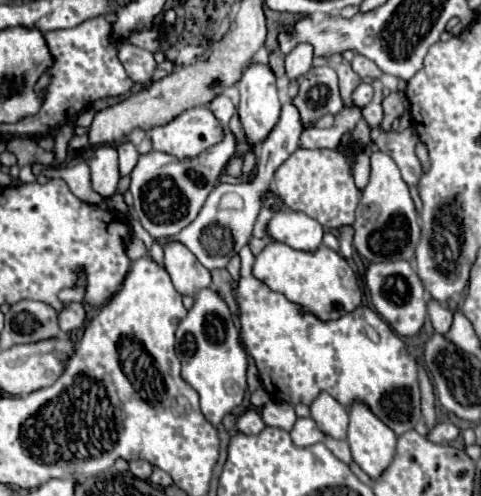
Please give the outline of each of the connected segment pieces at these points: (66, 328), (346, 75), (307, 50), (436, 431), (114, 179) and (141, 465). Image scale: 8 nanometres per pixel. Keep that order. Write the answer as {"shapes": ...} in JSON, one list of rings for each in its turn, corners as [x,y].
{"shapes":[[[[67,302],[65,310],[57,312],[57,320],[59,320],[61,332],[65,336],[75,336],[83,328],[85,318],[87,318],[87,314],[85,314],[85,308],[81,302]]],[[[341,62],[337,66],[337,76],[339,76],[339,92],[341,92],[341,100],[345,104],[345,108],[353,108],[353,90],[361,84],[361,78],[351,70],[349,62]]],[[[297,44],[293,48],[291,54],[287,54],[285,58],[285,76],[289,80],[297,80],[303,74],[307,74],[311,70],[313,62],[313,48],[309,44]]],[[[441,422],[441,424],[435,424],[433,430],[425,438],[435,444],[443,444],[443,442],[453,442],[457,436],[459,436],[459,428],[455,424]]],[[[99,146],[89,162],[89,168],[91,168],[93,190],[103,198],[111,198],[119,182],[117,150],[113,146]]],[[[133,460],[129,466],[131,466],[131,472],[141,480],[149,480],[149,476],[153,472],[153,466],[149,462],[145,462],[145,460]]]]}

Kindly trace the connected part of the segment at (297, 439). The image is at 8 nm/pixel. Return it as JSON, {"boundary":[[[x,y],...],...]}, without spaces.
{"boundary":[[[297,418],[293,430],[291,430],[291,440],[297,446],[311,446],[317,442],[323,442],[325,434],[321,434],[321,430],[317,430],[317,424],[311,418]]]}

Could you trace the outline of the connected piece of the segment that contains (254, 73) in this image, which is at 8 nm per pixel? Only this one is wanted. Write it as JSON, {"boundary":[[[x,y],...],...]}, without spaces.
{"boundary":[[[255,64],[255,66],[249,66],[245,72],[243,72],[243,78],[235,84],[239,94],[241,94],[241,100],[237,104],[237,112],[239,112],[239,120],[241,120],[241,126],[245,130],[245,136],[247,136],[247,144],[249,146],[255,146],[259,142],[263,142],[269,132],[273,130],[273,126],[277,124],[279,120],[279,112],[281,112],[281,104],[279,104],[279,98],[277,98],[277,86],[275,86],[275,76],[271,72],[269,66],[263,66],[263,64]]]}

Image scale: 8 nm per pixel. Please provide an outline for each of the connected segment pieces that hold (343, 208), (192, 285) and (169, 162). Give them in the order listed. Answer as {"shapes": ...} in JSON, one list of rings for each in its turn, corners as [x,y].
{"shapes":[[[[297,148],[275,172],[275,188],[283,204],[291,210],[303,212],[309,218],[321,222],[327,230],[353,224],[355,208],[359,204],[361,192],[355,188],[349,162],[353,156],[345,148],[335,150],[303,150]]],[[[169,242],[165,246],[165,270],[175,290],[183,296],[197,296],[199,290],[211,286],[211,272],[179,242]]],[[[225,128],[225,140],[201,152],[195,158],[173,158],[169,154],[161,154],[151,150],[147,154],[139,154],[139,160],[131,172],[129,192],[133,194],[135,216],[141,226],[153,236],[173,236],[179,234],[193,218],[197,218],[205,198],[215,188],[217,178],[221,176],[223,166],[235,152],[235,136]]]]}

